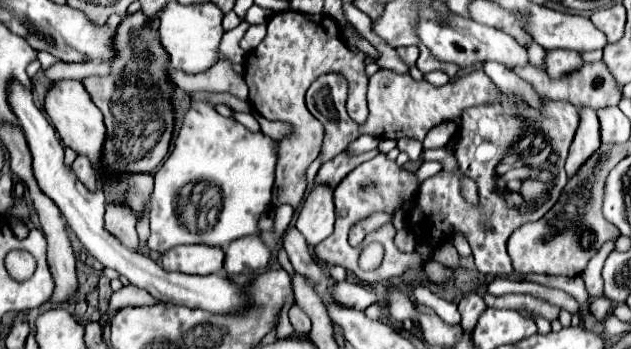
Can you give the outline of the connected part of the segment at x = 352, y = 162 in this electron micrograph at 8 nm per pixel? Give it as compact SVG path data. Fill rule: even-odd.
M371 150L361 156L349 156L343 152L343 154L335 156L331 162L323 162L323 166L319 168L319 172L315 176L315 184L325 184L325 186L335 188L351 170L355 170L359 164L371 160L373 156L377 156L377 150Z

